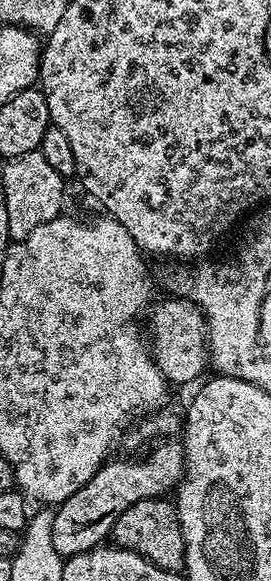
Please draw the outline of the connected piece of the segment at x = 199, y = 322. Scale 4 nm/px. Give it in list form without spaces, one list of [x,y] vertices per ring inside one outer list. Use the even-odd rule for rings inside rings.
[[[170,296],[167,299],[167,302],[160,303],[158,307],[155,305],[148,314],[148,319],[150,318],[148,342],[152,347],[154,362],[167,383],[194,381],[197,383],[203,377],[201,374],[208,370],[206,320],[202,316],[202,311],[193,302],[177,296]]]

